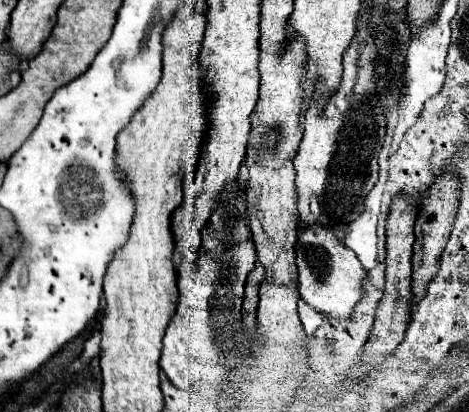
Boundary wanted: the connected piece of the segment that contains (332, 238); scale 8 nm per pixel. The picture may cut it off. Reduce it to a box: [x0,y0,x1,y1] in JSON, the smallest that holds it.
[294,225,366,321]

